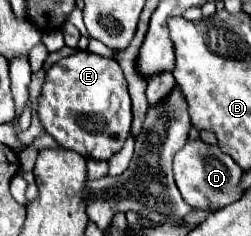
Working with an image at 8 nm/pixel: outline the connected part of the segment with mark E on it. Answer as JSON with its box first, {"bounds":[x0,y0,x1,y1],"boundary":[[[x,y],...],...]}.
{"bounds":[37,51,131,159],"boundary":[[[75,51],[59,59],[45,73],[45,83],[37,99],[37,115],[45,131],[65,149],[91,159],[111,159],[131,131],[131,99],[125,77],[115,59]]]}

